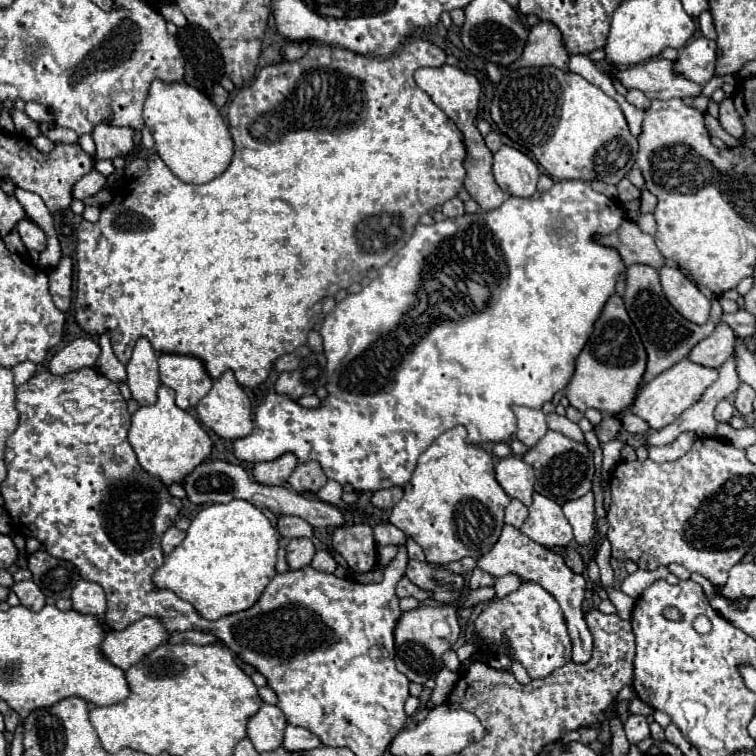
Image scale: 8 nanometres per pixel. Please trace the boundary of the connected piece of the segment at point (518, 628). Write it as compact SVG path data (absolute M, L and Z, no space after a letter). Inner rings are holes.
M523 582L519 590L507 594L505 598L493 598L473 624L473 636L477 642L497 646L501 654L521 662L531 678L549 676L559 666L571 662L571 638L565 626L563 610L537 582ZM503 638L507 638L507 644Z

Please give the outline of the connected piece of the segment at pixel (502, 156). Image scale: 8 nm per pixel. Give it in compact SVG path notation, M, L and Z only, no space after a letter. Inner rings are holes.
M501 146L495 152L493 174L501 190L519 198L529 198L537 190L535 186L541 176L537 164L513 146Z

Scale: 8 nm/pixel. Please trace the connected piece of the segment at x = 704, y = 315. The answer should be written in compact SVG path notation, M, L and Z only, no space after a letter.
M663 266L659 270L661 286L665 290L665 296L669 304L689 322L705 324L709 320L711 302L699 292L699 288L685 278L685 274L677 268Z

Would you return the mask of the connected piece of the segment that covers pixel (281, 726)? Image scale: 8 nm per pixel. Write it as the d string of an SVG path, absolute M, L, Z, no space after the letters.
M263 704L261 710L249 720L247 734L257 752L271 752L283 744L285 726L285 714L277 706Z

